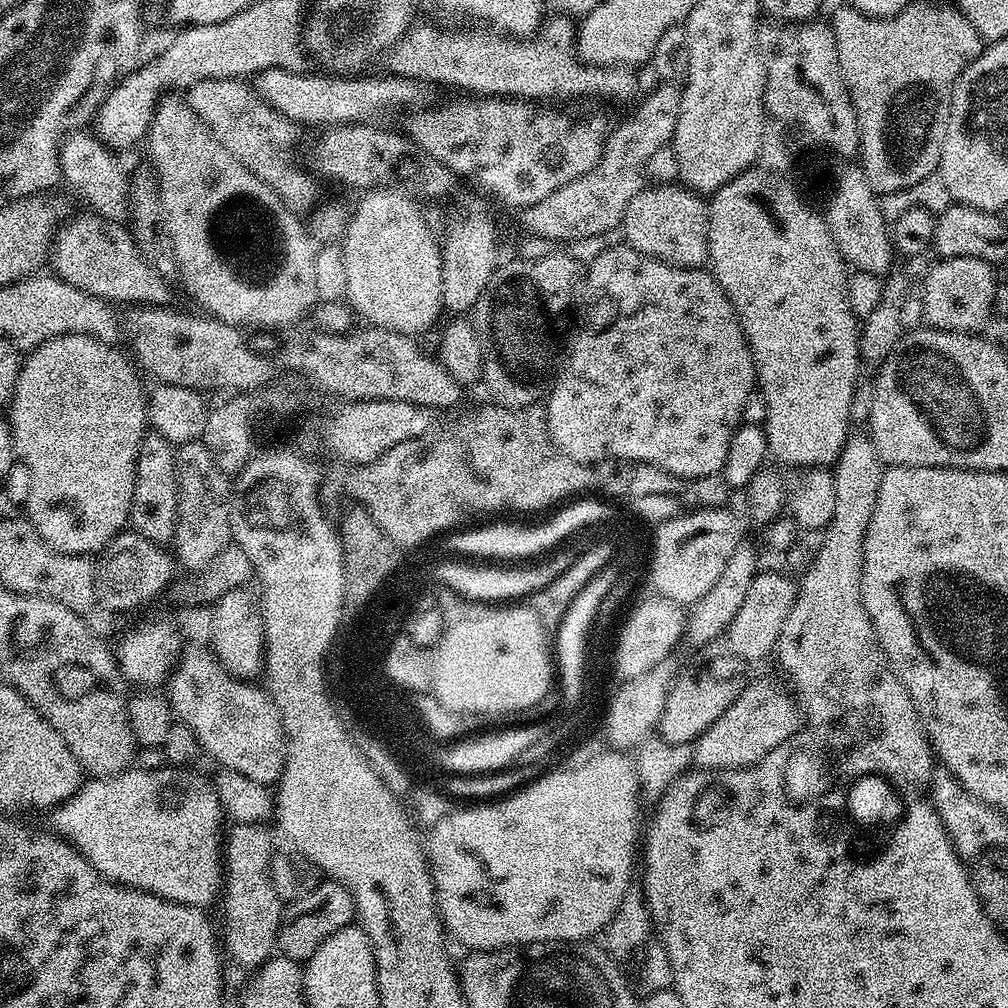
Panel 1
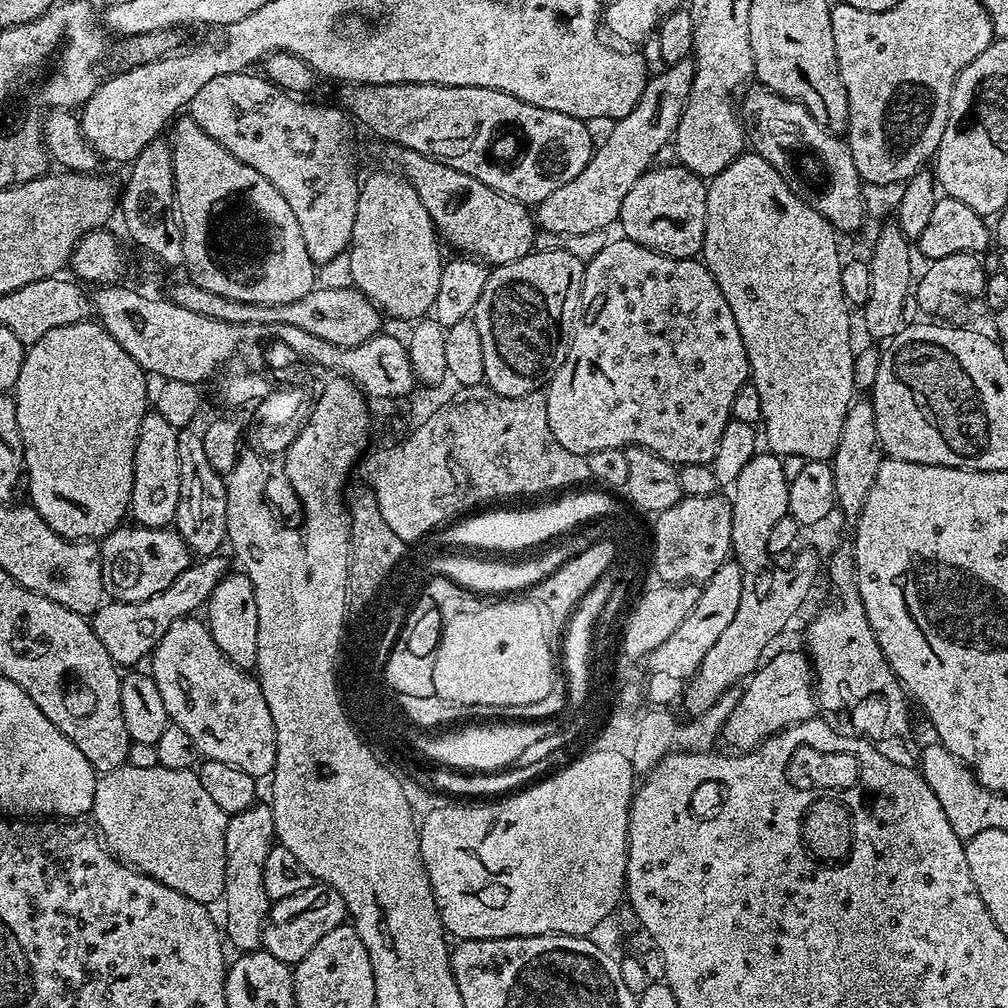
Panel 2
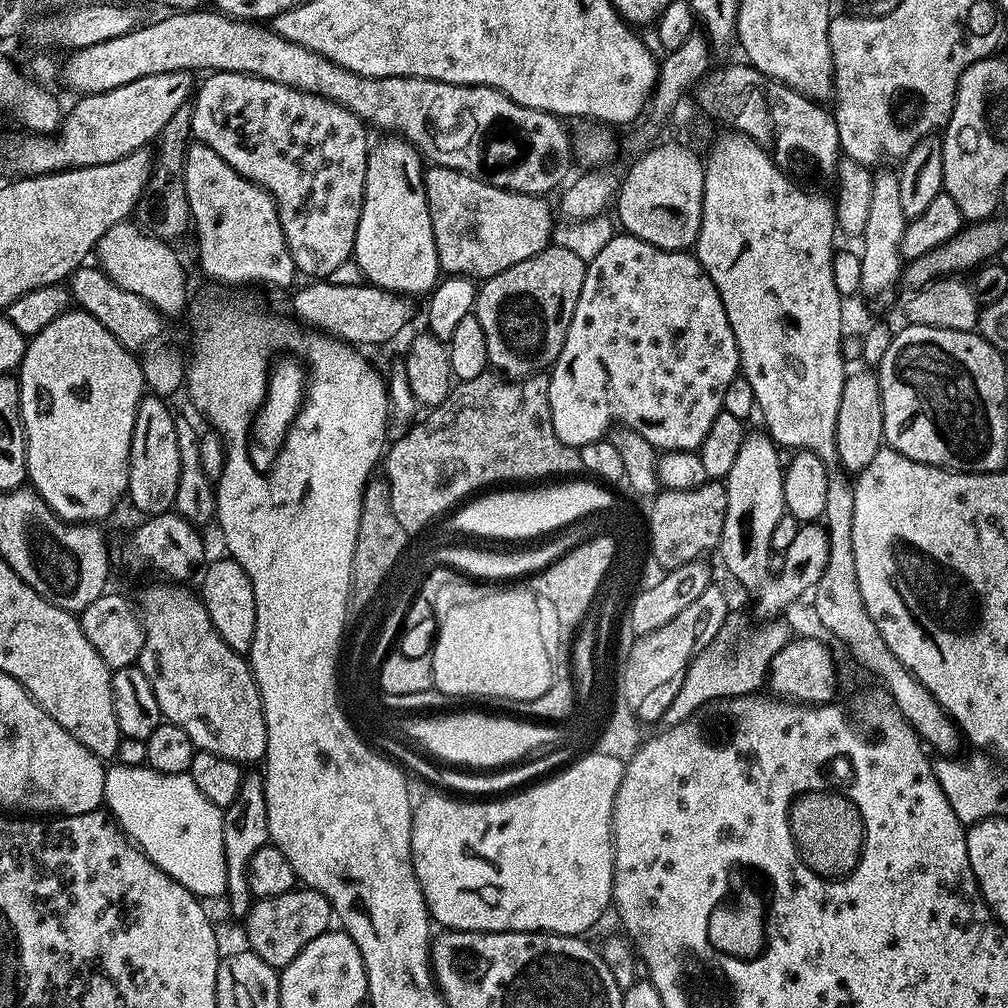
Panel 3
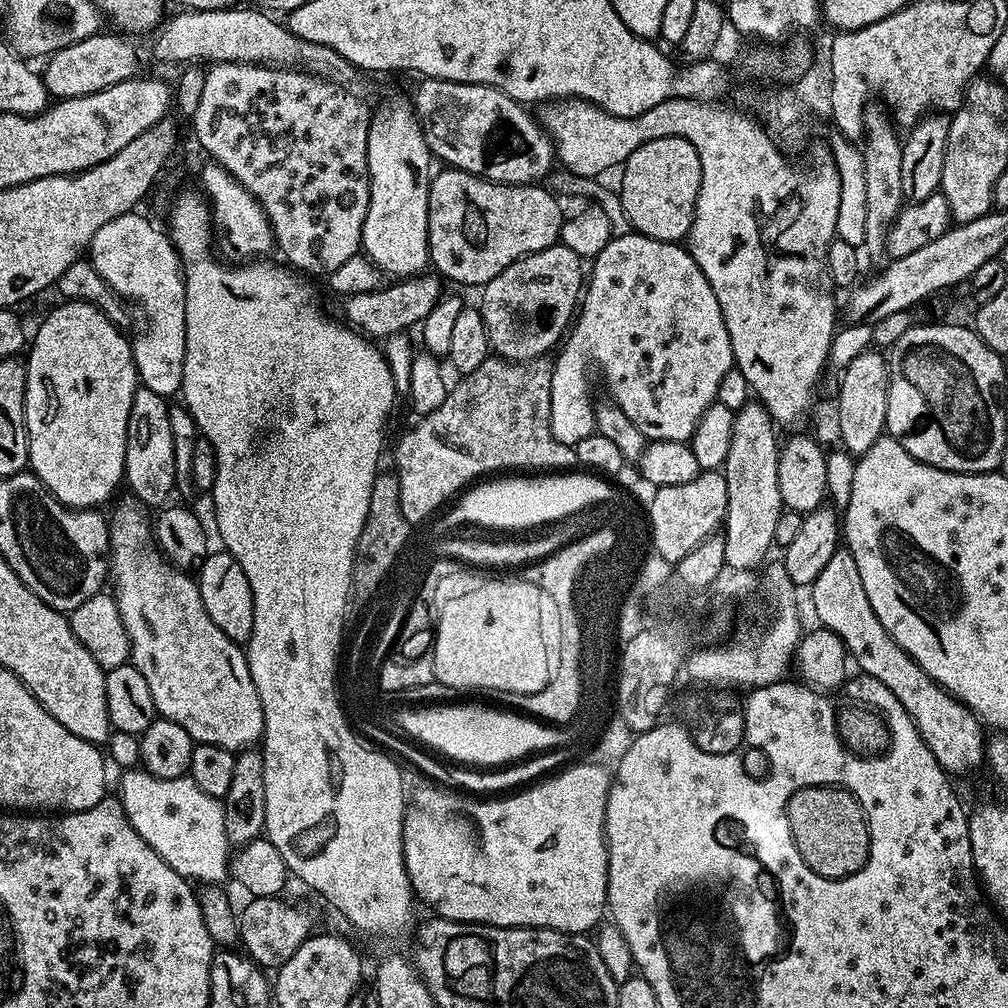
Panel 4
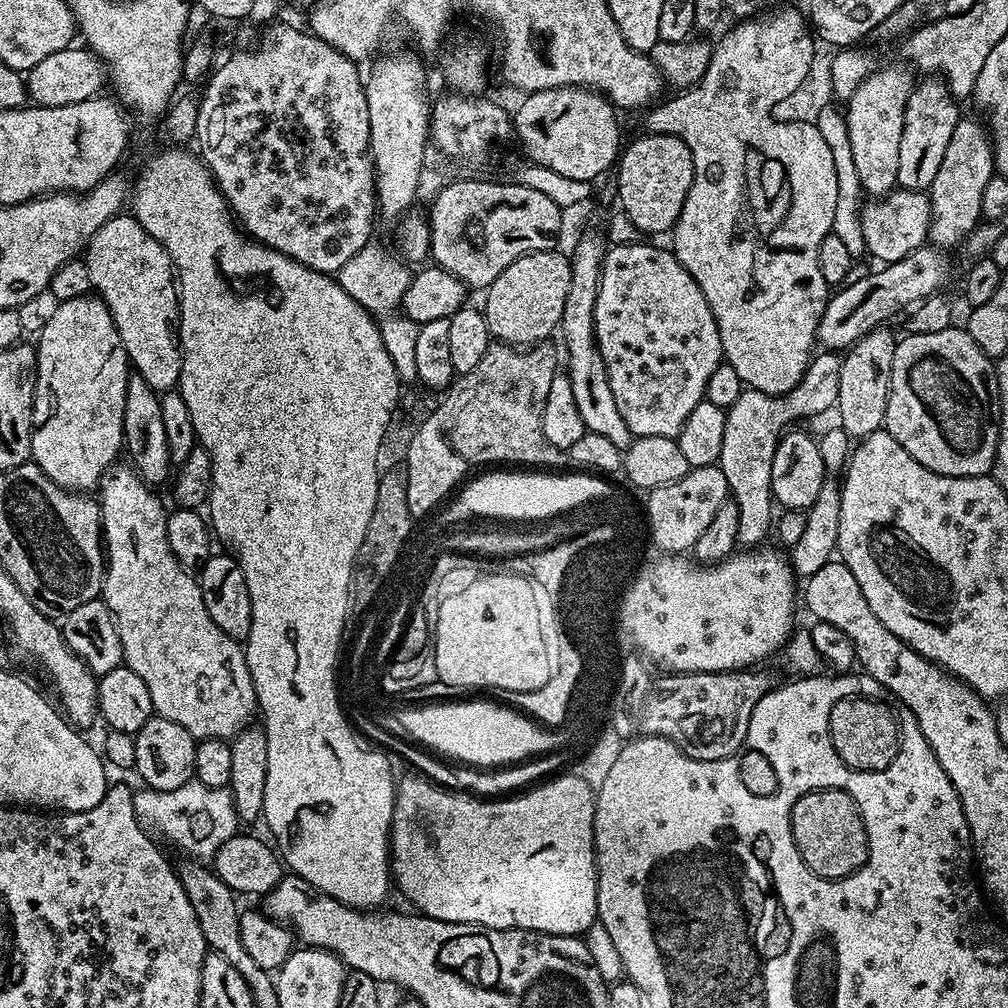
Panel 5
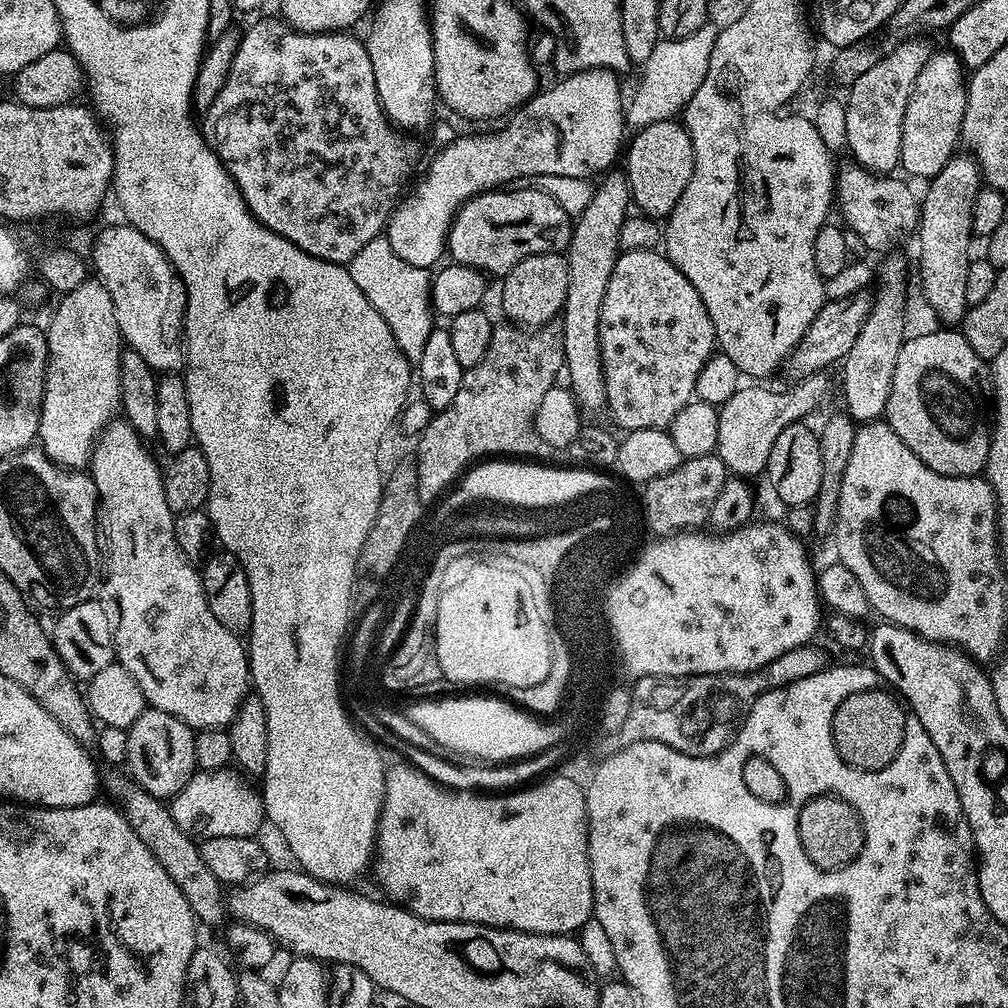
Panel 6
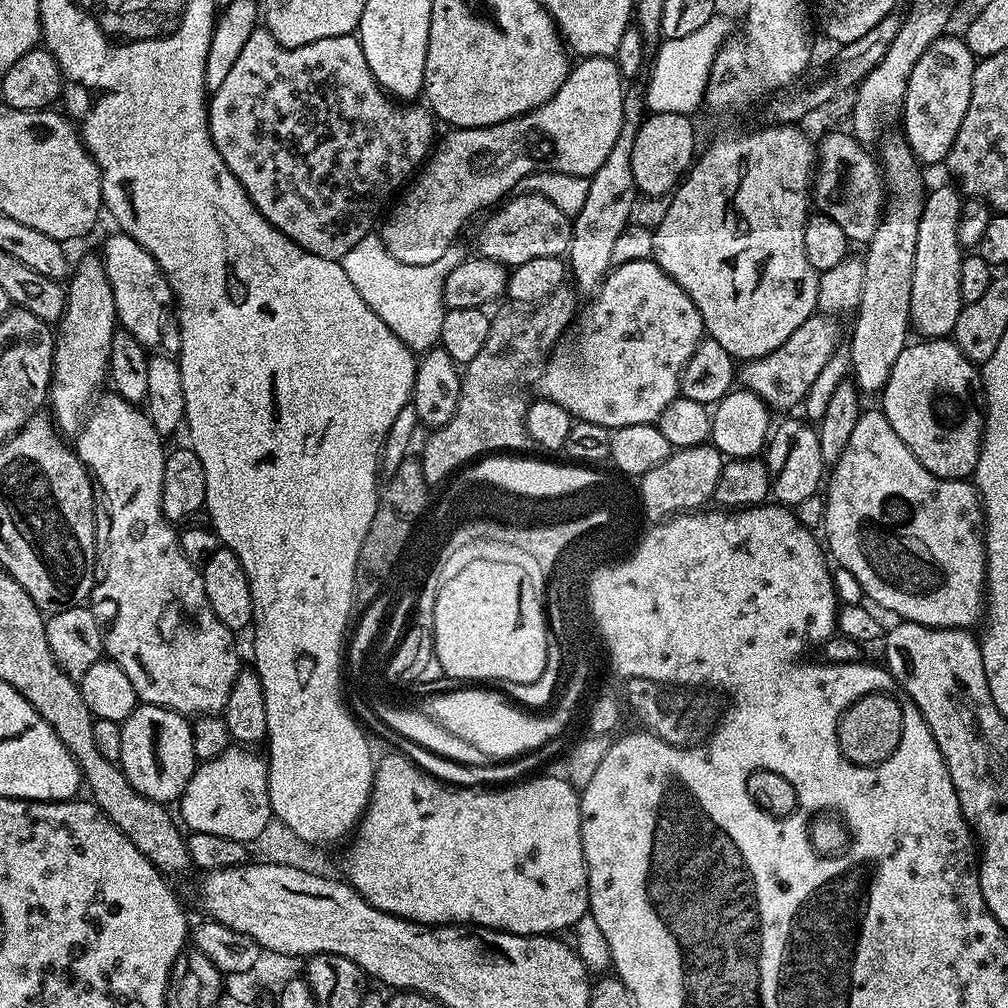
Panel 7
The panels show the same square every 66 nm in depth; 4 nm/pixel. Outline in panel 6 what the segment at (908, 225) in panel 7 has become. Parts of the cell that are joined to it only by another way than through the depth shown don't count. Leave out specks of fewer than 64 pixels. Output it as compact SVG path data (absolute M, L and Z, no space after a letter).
M889 255L884 265L878 268L878 282L875 285L872 298L872 309L862 322L862 330L858 330L858 338L854 338L854 346L850 346L850 354L846 354L842 361L844 368L844 404L847 415L857 422L871 422L879 420L887 413L890 386L894 378L894 366L898 362L898 350L902 350L906 339L904 332L904 264L898 257Z

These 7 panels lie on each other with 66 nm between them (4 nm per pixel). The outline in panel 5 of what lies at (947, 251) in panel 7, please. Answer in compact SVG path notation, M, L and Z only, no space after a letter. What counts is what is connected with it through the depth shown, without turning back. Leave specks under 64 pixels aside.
M961 118L958 126L954 126L954 134L950 134L950 146L946 146L942 166L938 166L938 174L934 174L930 189L932 221L928 239L935 247L949 250L955 244L956 247L963 245L969 234L978 227L982 220L982 193L992 175L992 141L987 127L981 121L979 124L976 120Z

